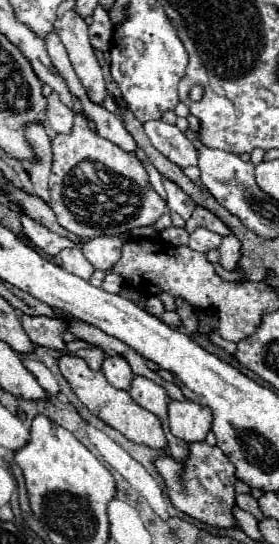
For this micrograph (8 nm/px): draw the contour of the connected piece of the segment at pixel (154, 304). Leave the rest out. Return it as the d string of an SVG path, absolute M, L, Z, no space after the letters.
M150 296L146 299L145 309L156 317L161 317L165 312L164 305L157 296Z

